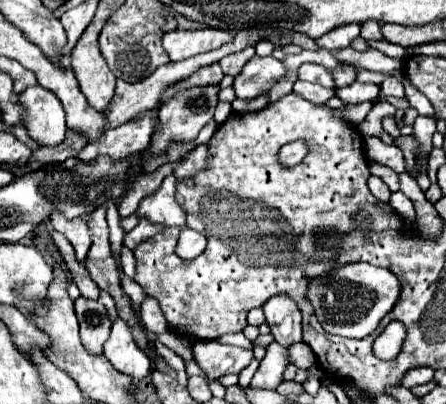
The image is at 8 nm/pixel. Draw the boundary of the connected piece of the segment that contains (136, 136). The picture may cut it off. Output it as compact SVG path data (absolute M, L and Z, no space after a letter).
M158 107L150 109L142 119L134 119L106 131L106 139L102 139L102 143L84 147L78 159L96 159L98 155L110 155L110 159L118 159L118 155L126 155L126 151L144 151L150 145L156 119Z

